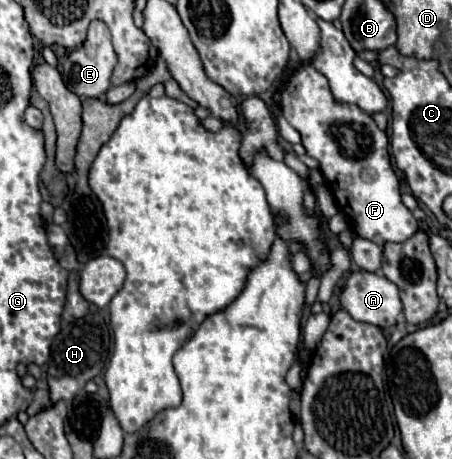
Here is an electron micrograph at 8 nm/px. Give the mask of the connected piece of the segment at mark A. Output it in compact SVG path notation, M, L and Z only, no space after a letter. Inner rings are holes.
M366 270L350 272L350 276L344 282L342 292L340 292L340 304L354 320L370 322L370 324L376 324L380 328L396 324L396 316L402 312L398 286L394 286L388 278L380 276L378 272L366 272Z

